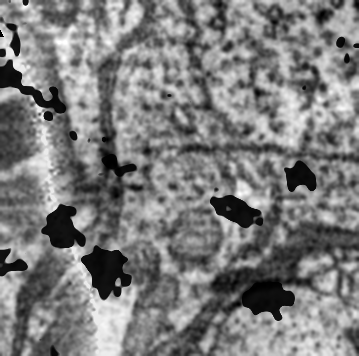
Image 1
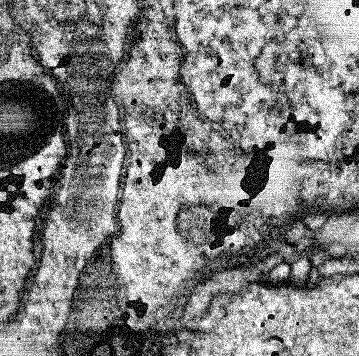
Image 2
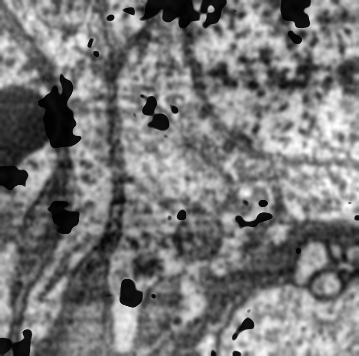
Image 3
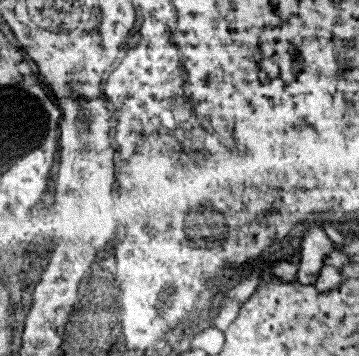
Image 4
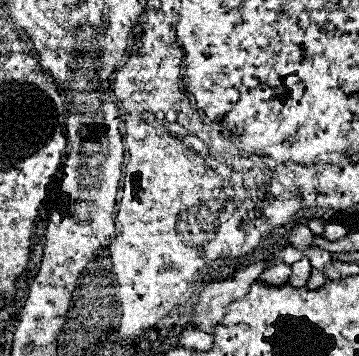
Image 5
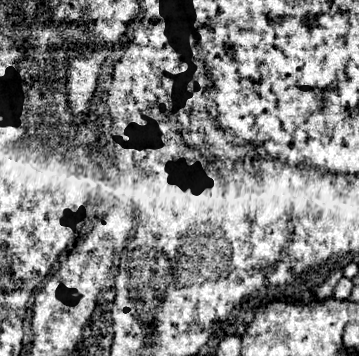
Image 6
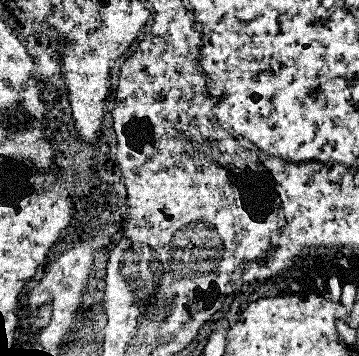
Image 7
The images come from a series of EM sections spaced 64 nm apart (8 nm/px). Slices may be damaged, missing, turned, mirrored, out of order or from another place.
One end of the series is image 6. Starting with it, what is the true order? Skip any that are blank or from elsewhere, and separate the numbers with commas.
6, 7, 1, 3, 4, 5, 2

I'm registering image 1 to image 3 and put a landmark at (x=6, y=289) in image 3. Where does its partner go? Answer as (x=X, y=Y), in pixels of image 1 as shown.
(x=8, y=295)

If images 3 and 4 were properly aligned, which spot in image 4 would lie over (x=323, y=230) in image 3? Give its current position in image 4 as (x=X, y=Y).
(x=330, y=228)

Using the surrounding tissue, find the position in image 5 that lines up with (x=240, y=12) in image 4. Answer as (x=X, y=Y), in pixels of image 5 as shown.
(x=247, y=10)

